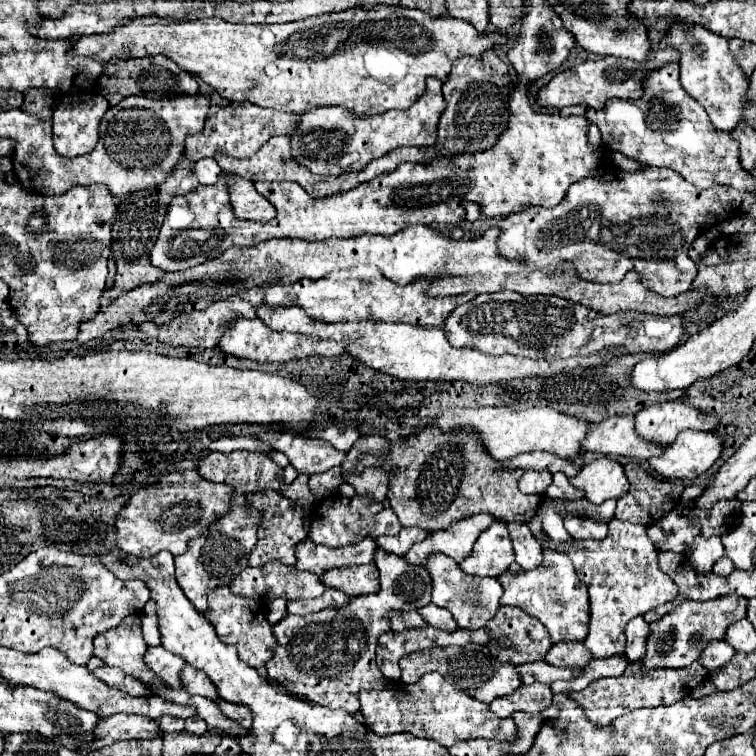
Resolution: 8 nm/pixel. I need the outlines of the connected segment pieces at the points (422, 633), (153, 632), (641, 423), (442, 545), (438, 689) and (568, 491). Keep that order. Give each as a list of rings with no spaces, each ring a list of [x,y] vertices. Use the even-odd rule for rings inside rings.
[[[418,627],[418,629],[408,629],[408,631],[402,631],[400,635],[396,635],[394,631],[390,633],[384,633],[384,637],[380,637],[380,643],[378,643],[378,651],[376,651],[376,663],[380,667],[380,671],[384,673],[384,677],[388,681],[397,682],[401,677],[401,670],[399,661],[404,655],[410,655],[414,651],[424,651],[424,649],[430,649],[430,647],[448,647],[448,645],[468,645],[468,643],[480,643],[480,645],[488,645],[492,641],[492,635],[486,627],[478,629],[478,631],[468,631],[468,629],[456,629],[456,631],[440,631],[436,627]]]
[[[150,599],[144,605],[144,617],[142,617],[142,633],[148,645],[160,645],[160,629],[158,629],[158,605]]]
[[[680,401],[652,405],[636,415],[636,435],[648,443],[666,447],[684,429],[712,431],[718,419],[712,415],[702,415],[698,409],[684,405]]]
[[[478,513],[468,519],[460,519],[448,527],[448,531],[438,531],[436,535],[428,535],[424,541],[412,545],[412,549],[404,555],[408,563],[424,565],[432,555],[442,553],[454,559],[456,563],[462,563],[470,553],[472,545],[478,539],[478,535],[490,527],[492,515]]]
[[[428,673],[412,685],[386,683],[380,691],[360,691],[360,709],[366,725],[376,735],[390,733],[414,733],[420,737],[436,739],[444,747],[452,747],[456,741],[466,739],[512,739],[516,737],[514,719],[496,717],[486,703],[456,691],[440,673]]]
[[[554,473],[554,481],[552,485],[546,489],[546,495],[552,495],[552,497],[564,497],[564,499],[582,499],[584,493],[576,487],[572,487],[568,483],[568,477],[564,473]]]

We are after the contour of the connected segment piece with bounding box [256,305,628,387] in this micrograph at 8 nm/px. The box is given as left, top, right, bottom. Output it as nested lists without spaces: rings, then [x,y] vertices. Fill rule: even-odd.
[[[258,307],[258,317],[268,323],[268,327],[278,331],[290,331],[290,333],[308,333],[318,335],[322,339],[344,339],[348,343],[346,351],[354,355],[354,359],[364,361],[364,365],[374,367],[386,375],[392,375],[402,381],[466,381],[472,385],[494,385],[494,383],[506,383],[512,379],[526,379],[526,377],[550,377],[558,373],[568,373],[572,369],[590,369],[604,363],[610,363],[616,357],[628,355],[624,347],[610,347],[600,353],[588,355],[588,357],[570,357],[570,359],[558,359],[558,361],[546,361],[546,359],[528,359],[528,357],[514,357],[514,355],[500,355],[490,357],[482,355],[476,349],[468,347],[452,347],[444,335],[442,329],[426,329],[406,323],[372,323],[372,321],[354,321],[354,323],[316,323],[306,317],[302,307]]]

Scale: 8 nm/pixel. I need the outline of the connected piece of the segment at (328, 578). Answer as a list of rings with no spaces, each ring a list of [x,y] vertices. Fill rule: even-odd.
[[[374,563],[354,565],[354,567],[338,567],[326,571],[322,575],[322,583],[328,587],[340,587],[350,597],[376,593],[378,591],[378,569]]]

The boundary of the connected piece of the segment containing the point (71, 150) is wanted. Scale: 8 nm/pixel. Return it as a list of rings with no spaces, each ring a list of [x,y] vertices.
[[[100,93],[66,95],[52,115],[52,123],[54,123],[52,137],[54,137],[56,151],[62,157],[78,157],[90,153],[98,143],[98,123],[104,117],[106,109],[108,109],[108,101]]]

